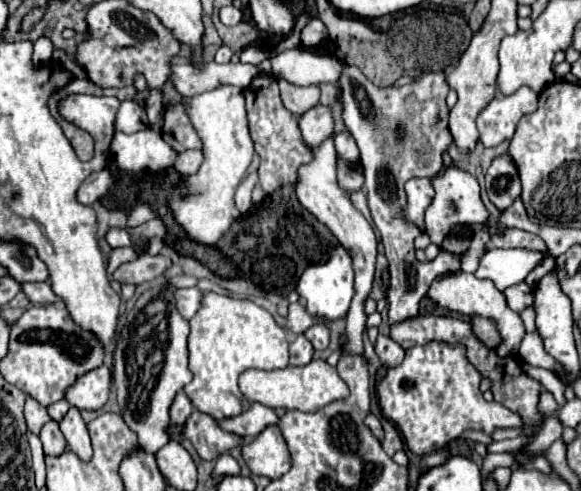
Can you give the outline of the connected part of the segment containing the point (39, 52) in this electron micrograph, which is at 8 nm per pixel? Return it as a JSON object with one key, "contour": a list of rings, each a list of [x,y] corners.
{"contour":[[[39,37],[39,39],[35,41],[33,59],[35,59],[37,63],[49,63],[51,55],[53,55],[53,43],[51,43],[51,39],[47,39],[47,37]]]}

